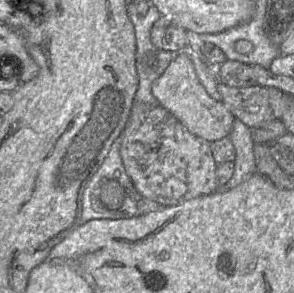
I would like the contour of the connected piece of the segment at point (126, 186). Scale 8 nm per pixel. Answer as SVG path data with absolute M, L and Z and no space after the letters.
M122 132L113 141L101 165L87 182L82 194L80 224L93 219L127 219L145 215L165 207L142 196L135 189L122 163L120 156L121 142Z

